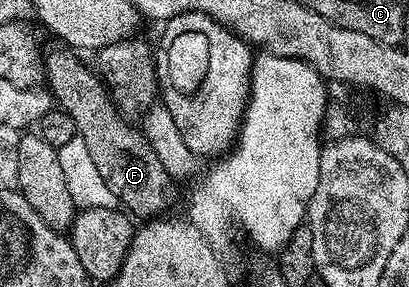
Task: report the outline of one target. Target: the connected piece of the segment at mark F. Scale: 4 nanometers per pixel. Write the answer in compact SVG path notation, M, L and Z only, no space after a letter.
M65 45L54 46L58 47L47 50L44 55L45 86L57 106L72 117L78 130L77 138L88 145L88 154L96 164L100 177L108 181L119 204L131 216L139 215L142 221L165 216L178 199L178 191L174 188L177 187L176 180L170 176L168 169L164 169L164 165L160 165L160 157L156 157L152 145L148 145L141 130L135 124L133 127L118 112L103 80L91 68L90 72L71 48Z

